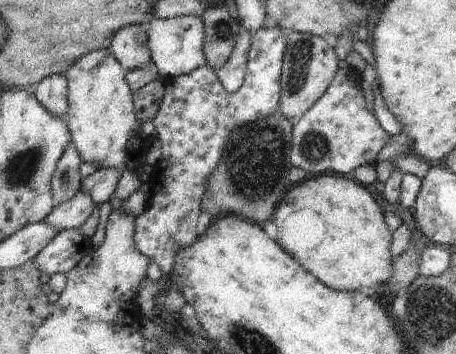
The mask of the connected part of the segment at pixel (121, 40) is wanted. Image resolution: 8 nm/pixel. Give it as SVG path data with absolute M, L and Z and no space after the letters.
M132 24L114 32L109 52L125 70L146 68L151 62L148 38L140 24Z

